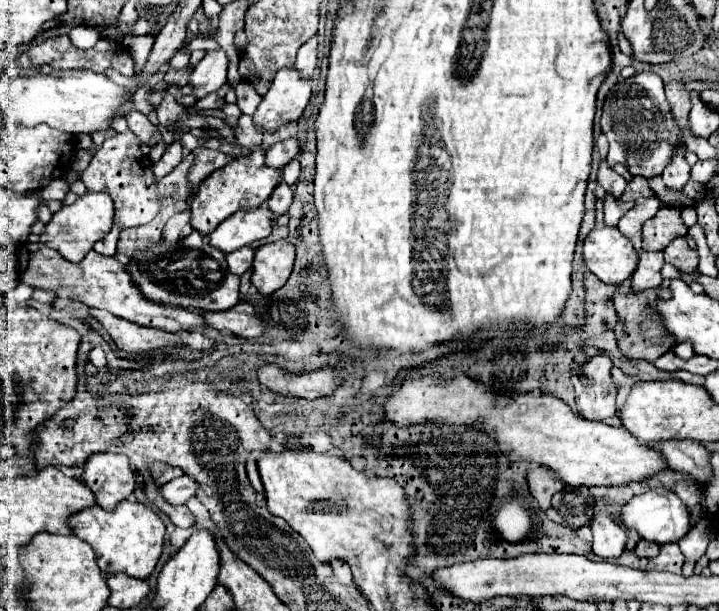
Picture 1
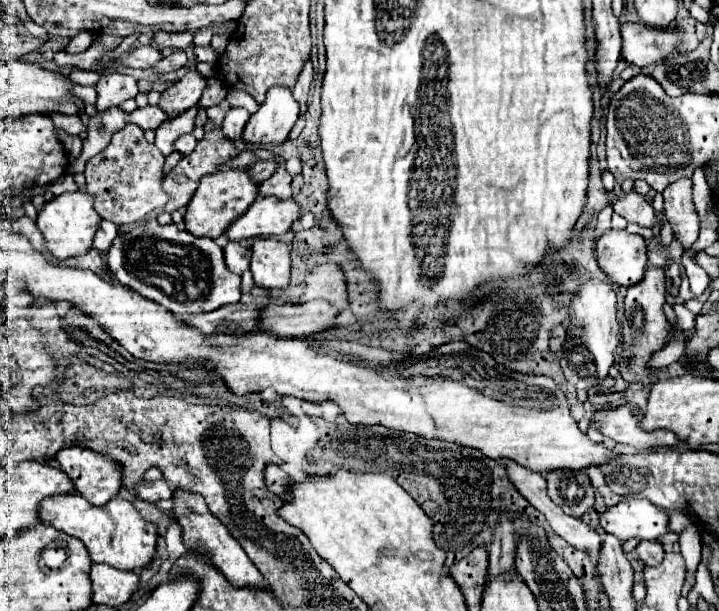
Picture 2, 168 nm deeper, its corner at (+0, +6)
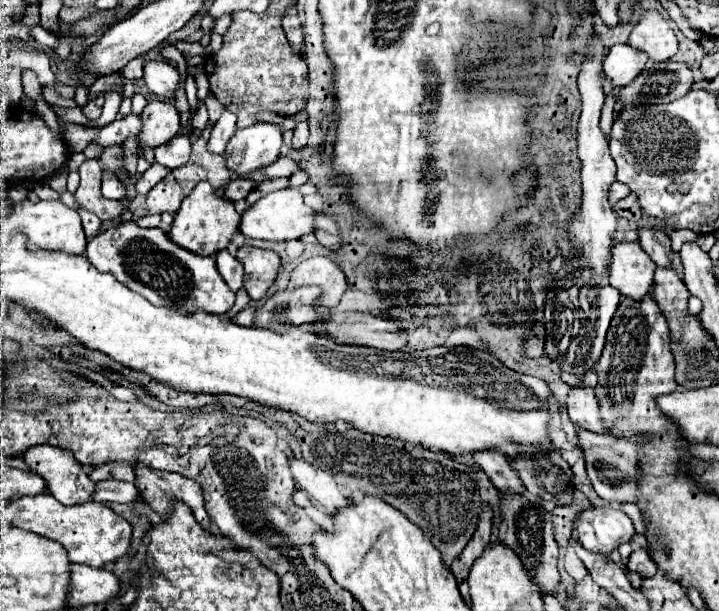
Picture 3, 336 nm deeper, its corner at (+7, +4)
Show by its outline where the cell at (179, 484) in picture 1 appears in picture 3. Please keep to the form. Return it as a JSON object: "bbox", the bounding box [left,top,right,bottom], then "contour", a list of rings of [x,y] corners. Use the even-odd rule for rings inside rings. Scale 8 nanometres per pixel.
{"bbox":[92,479,140,503],"contour":[[[108,479],[108,481],[98,481],[96,483],[96,491],[92,495],[94,501],[104,501],[104,503],[136,503],[140,499],[140,491],[136,489],[134,483],[126,483],[126,481],[116,481],[116,479]]]}

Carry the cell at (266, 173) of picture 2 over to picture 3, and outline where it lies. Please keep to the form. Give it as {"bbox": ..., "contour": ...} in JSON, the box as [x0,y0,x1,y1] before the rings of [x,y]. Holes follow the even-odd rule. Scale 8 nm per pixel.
{"bbox":[224,177,254,201],"contour":[[[238,177],[238,179],[232,179],[232,181],[226,185],[224,197],[230,199],[230,201],[240,201],[240,199],[244,199],[252,189],[254,189],[254,181],[252,181],[252,179]]]}

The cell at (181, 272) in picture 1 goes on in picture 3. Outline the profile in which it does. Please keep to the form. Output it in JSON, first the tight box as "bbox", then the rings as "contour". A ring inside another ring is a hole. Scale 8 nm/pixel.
{"bbox":[86,223,234,315],"contour":[[[120,223],[118,227],[110,227],[104,231],[104,235],[96,235],[88,241],[86,259],[92,261],[96,269],[118,277],[120,283],[146,297],[152,305],[170,309],[176,307],[184,311],[206,311],[214,315],[224,315],[234,305],[234,293],[228,289],[228,285],[224,285],[214,257],[200,257],[172,243],[168,233],[164,233],[160,227],[142,229],[136,223]]]}

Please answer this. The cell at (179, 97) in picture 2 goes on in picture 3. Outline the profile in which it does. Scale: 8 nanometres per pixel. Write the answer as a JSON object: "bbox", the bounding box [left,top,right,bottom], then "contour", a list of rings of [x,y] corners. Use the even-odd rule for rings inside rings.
{"bbox":[138,99,180,147],"contour":[[[164,99],[150,101],[144,107],[142,117],[148,125],[148,127],[142,127],[142,133],[138,137],[142,147],[164,145],[180,129],[180,111],[172,101],[164,101]]]}

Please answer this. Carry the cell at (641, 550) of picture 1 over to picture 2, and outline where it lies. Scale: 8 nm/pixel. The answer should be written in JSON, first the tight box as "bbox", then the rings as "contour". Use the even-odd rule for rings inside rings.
{"bbox":[635,541,665,567],"contour":[[[641,541],[635,551],[637,551],[639,559],[641,559],[645,565],[649,565],[649,567],[659,565],[659,563],[663,561],[663,555],[665,555],[663,547],[661,547],[657,541]]]}

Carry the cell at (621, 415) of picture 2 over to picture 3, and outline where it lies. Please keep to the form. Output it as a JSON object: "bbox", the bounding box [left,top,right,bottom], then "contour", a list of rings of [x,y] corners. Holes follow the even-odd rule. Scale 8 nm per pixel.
{"bbox":[566,387,614,435],"contour":[[[574,387],[568,395],[566,409],[570,415],[570,421],[580,427],[594,433],[608,433],[614,435],[608,425],[604,425],[600,417],[600,403],[596,401],[590,387]]]}

